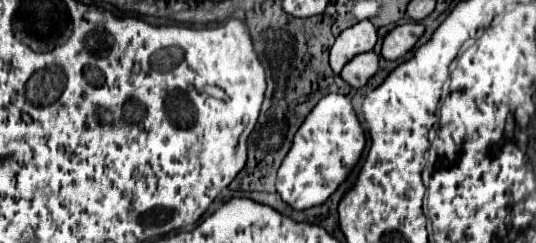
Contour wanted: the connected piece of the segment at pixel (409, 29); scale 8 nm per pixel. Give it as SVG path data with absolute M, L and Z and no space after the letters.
M403 23L397 25L383 41L383 49L381 55L389 61L397 61L401 57L405 57L405 53L409 53L415 43L419 41L419 37L425 33L425 25L423 23Z

